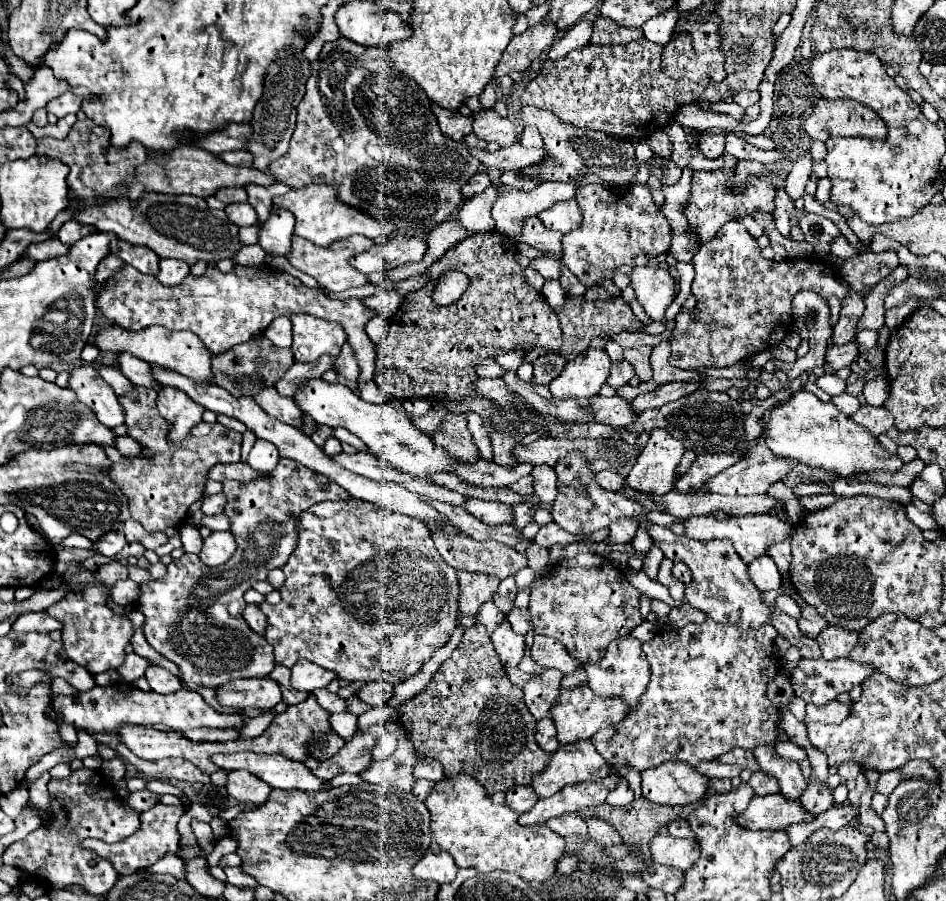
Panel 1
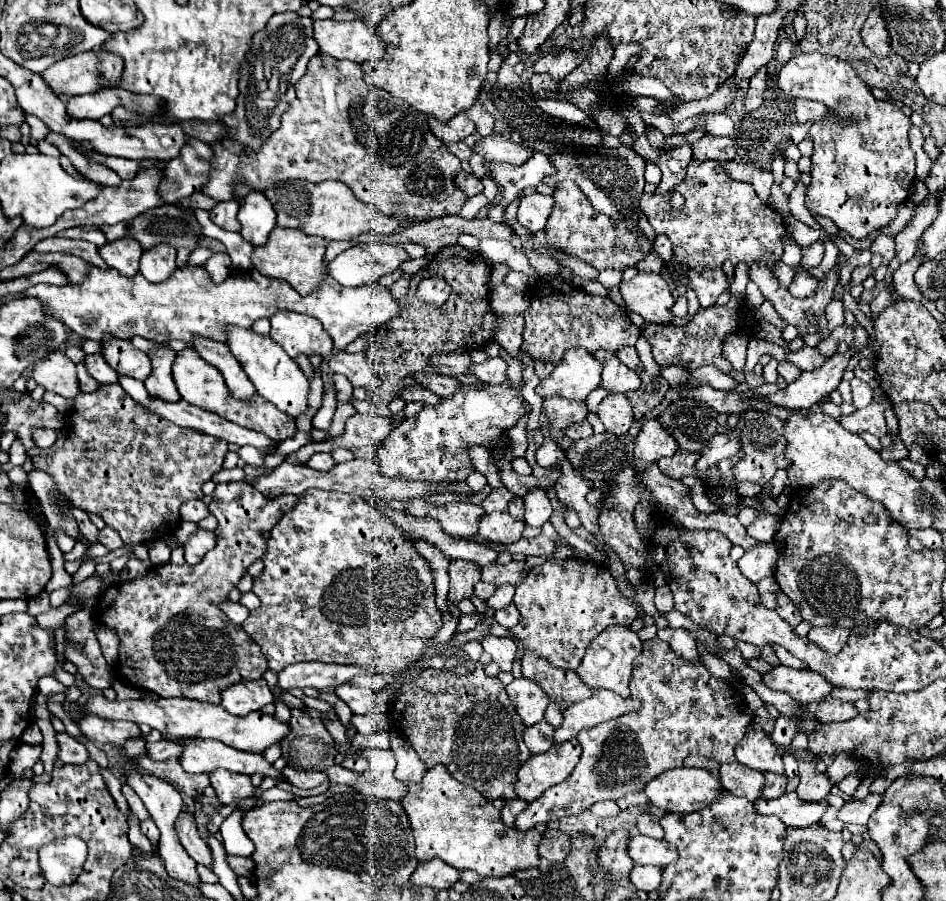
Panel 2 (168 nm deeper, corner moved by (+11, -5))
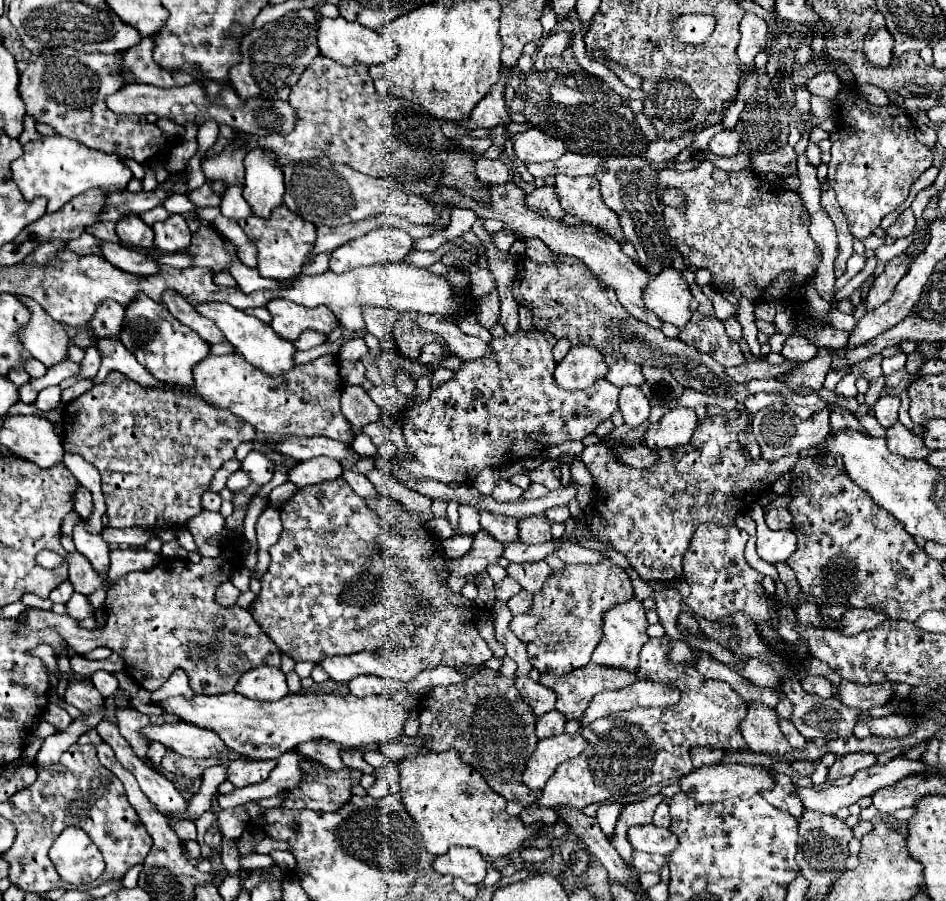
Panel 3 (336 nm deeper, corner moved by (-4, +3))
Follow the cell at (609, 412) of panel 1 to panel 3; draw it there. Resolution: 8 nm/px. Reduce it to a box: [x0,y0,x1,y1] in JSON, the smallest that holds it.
[618,386,650,428]

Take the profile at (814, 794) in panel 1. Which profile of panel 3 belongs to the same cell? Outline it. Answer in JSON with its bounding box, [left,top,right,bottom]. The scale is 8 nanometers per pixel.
[828,752,876,780]

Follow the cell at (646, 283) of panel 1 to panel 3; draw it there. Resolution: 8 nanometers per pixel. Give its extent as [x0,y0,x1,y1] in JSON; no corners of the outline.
[642,266,692,328]

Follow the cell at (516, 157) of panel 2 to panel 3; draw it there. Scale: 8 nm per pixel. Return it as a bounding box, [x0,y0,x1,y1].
[512,126,566,164]

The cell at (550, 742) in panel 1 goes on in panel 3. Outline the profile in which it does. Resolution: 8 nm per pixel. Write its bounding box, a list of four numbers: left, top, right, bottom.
[536,710,566,738]

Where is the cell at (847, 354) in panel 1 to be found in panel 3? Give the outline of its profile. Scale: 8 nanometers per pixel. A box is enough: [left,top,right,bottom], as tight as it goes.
[782,336,818,362]

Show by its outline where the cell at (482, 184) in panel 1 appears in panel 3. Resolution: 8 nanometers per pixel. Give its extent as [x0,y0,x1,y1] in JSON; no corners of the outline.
[476,158,510,184]

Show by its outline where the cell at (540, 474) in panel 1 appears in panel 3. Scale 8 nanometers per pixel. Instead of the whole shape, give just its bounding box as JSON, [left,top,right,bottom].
[546,506,570,522]

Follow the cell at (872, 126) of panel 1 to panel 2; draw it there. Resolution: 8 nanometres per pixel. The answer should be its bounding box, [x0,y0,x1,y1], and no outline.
[793,98,828,122]

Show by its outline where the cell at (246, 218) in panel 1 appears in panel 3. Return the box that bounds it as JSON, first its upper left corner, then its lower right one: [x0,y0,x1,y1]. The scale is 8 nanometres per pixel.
[220,186,252,220]

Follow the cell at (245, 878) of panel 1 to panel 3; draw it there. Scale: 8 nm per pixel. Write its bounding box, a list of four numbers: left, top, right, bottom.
[96,720,188,816]

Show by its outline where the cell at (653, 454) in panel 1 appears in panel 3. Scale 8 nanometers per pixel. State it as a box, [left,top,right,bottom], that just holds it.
[644,408,698,450]

